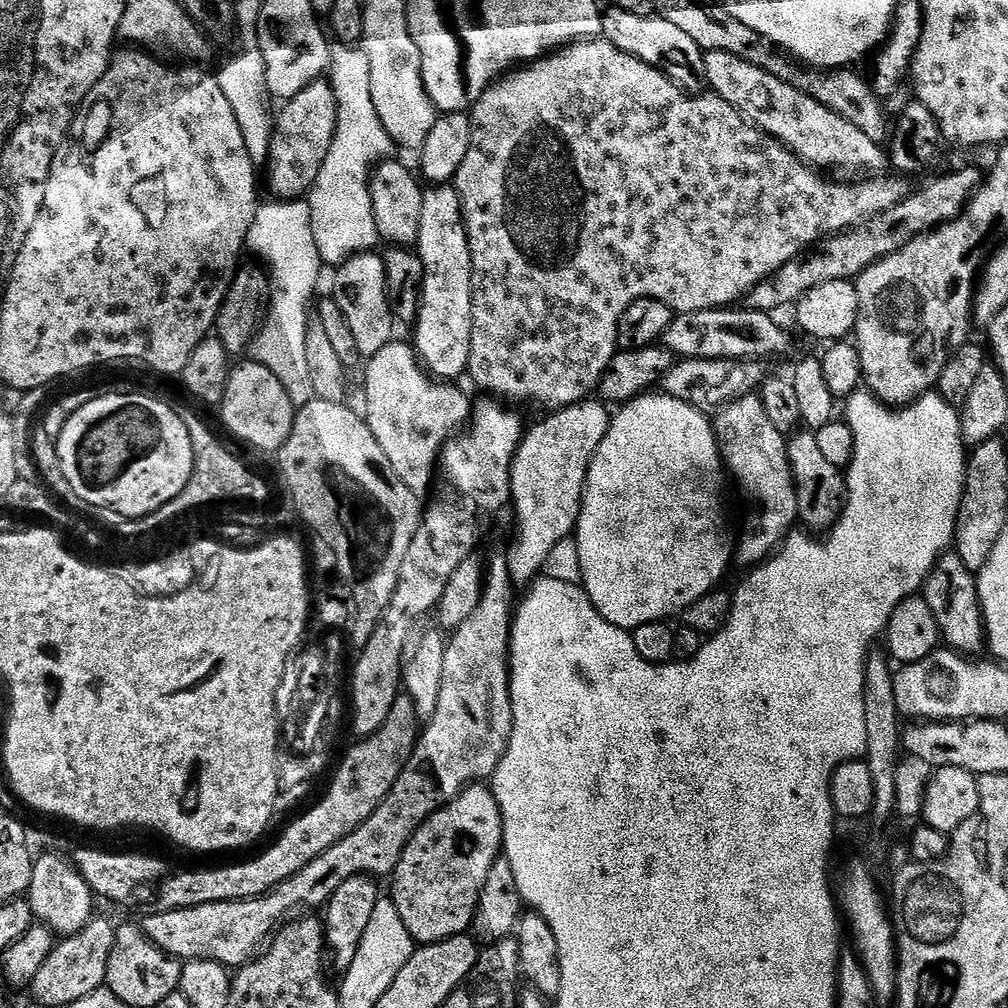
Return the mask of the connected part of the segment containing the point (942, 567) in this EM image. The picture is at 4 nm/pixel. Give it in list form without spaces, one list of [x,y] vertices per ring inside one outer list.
[[[955,550],[945,552],[936,567],[930,570],[922,589],[922,595],[930,606],[930,610],[934,610],[934,618],[938,622],[938,630],[943,643],[951,651],[969,658],[979,657],[981,655],[979,652],[985,651],[984,611],[980,608],[976,576],[973,569],[964,565],[962,558]]]

